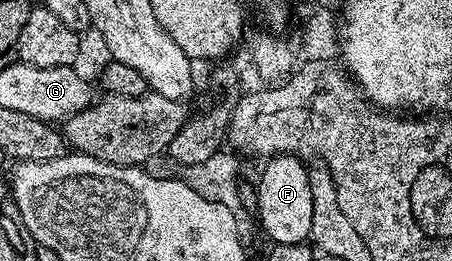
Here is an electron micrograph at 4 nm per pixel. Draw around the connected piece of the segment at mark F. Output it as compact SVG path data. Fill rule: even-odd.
M284 153L281 157L269 157L263 162L260 186L256 189L256 213L269 242L305 243L312 236L314 223L314 199L310 195L309 166L301 158Z

